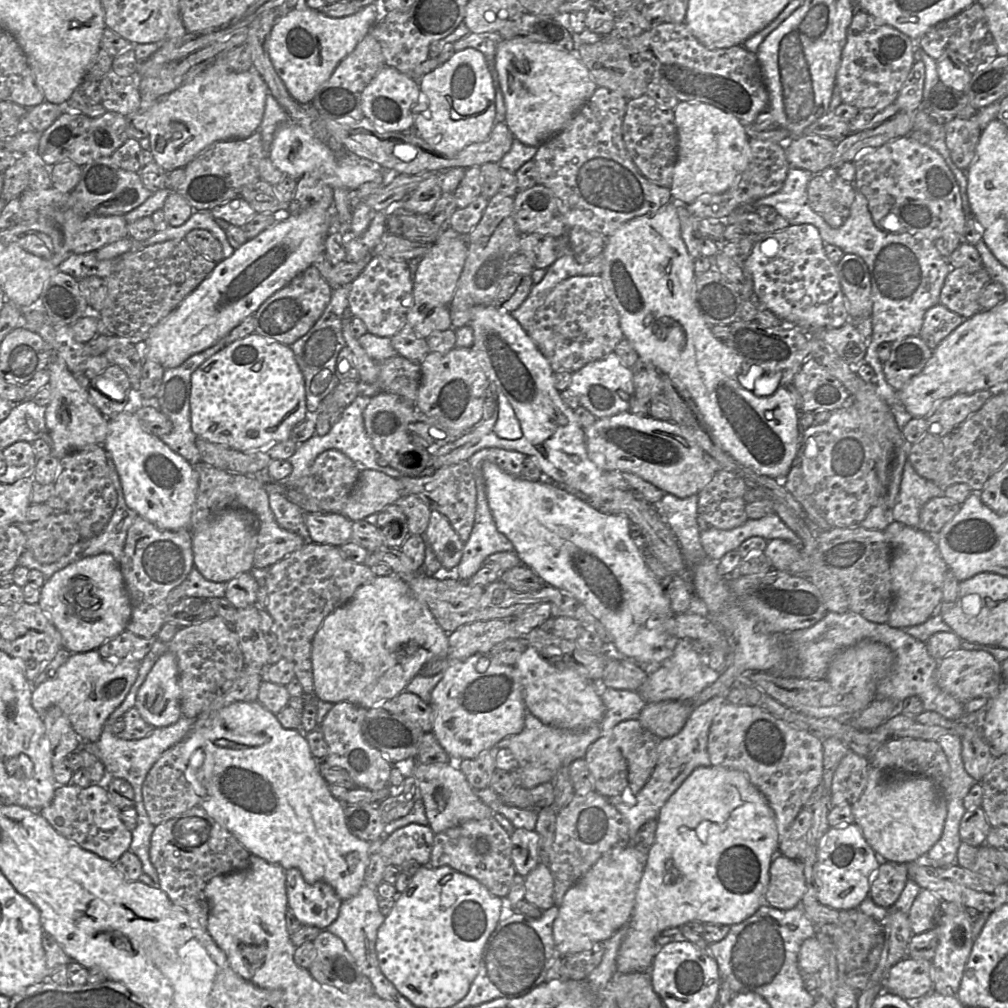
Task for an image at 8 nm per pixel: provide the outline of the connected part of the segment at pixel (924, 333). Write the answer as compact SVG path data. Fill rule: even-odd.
M940 303L925 313L919 337L933 351L964 320Z

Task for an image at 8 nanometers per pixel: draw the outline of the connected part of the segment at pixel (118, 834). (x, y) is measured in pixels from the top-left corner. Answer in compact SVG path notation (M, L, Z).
M104 782L85 788L57 786L51 803L39 812L60 835L113 864L130 848L132 832L121 821L121 811L110 801Z

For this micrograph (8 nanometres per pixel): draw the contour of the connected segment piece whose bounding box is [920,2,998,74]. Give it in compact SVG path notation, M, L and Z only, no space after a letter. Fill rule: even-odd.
M978 2L931 27L920 39L923 51L935 61L942 56L956 58L971 73L991 62L997 55L995 40L988 28L984 7Z

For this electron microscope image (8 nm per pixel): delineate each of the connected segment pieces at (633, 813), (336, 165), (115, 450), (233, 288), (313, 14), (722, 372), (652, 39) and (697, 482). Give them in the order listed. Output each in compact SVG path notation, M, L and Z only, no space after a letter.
M720 695L702 703L694 709L678 734L662 739L654 770L645 785L635 795L626 794L627 798L623 798L622 795L608 798L609 802L625 818L630 839L645 823L658 818L661 808L670 796L697 767L712 765L707 752L709 730L714 717L726 701L726 695Z
M295 122L282 125L275 133L271 148L270 160L272 164L296 180L305 174L310 174L332 188L355 190L366 182L383 182L383 169L378 163L361 158L356 154L343 150L342 154L334 153L324 142L309 134Z
M125 411L108 417L108 433L103 447L114 462L129 508L163 530L189 527L198 475L185 458L172 451L157 436L145 432L138 418Z
M333 205L328 209L309 208L299 215L290 215L277 222L253 239L247 240L233 254L221 260L199 286L170 314L161 319L145 339L144 359L159 363L164 369L180 366L190 356L201 352L224 338L247 316L253 315L260 305L275 292L311 266L318 255L325 252L325 240L331 233L336 216Z
M375 3L357 13L333 18L320 10L293 8L279 18L267 40L270 60L290 96L300 105L310 105L318 90L331 77L337 65L349 55L376 23Z
M674 200L650 215L637 216L623 223L607 237L603 251L604 291L619 315L620 327L640 358L666 374L678 388L686 390L701 412L721 449L755 473L783 480L794 463L798 463L799 411L785 386L772 394L758 397L752 388L759 378L756 370L726 343L718 340L698 308L695 292L695 259L689 254L681 235L678 205Z
M662 23L639 36L620 38L620 42L627 49L631 62L643 73L647 83L661 85L680 102L711 104L734 115L744 126L753 124L759 112L768 104L768 92L757 56L743 46L709 49L692 35L685 23Z
M631 411L598 418L585 428L587 452L600 469L607 472L631 472L662 490L678 498L687 498L698 493L712 480L715 472L722 468L697 444L693 436L672 421L658 420L648 415L638 415Z

